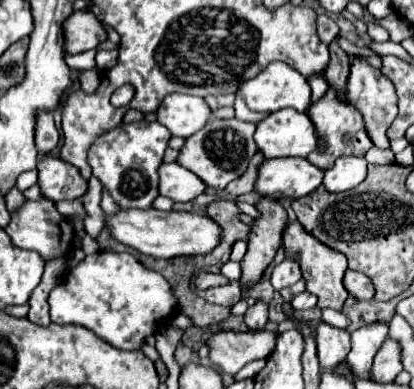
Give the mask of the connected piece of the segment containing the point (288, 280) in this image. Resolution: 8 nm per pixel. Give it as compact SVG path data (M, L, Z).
M293 254L293 256L287 256L281 264L277 264L273 268L271 284L273 284L275 290L281 290L281 288L287 288L287 286L293 286L299 278L301 278L299 260L297 260L297 254Z

